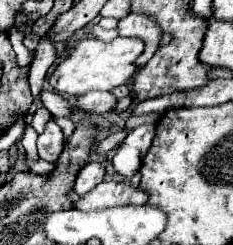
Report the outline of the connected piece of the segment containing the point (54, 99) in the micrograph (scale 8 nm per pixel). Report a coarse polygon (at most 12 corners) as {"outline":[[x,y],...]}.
{"outline":[[41,92],[43,106],[53,116],[71,118],[71,100],[57,92]]}

